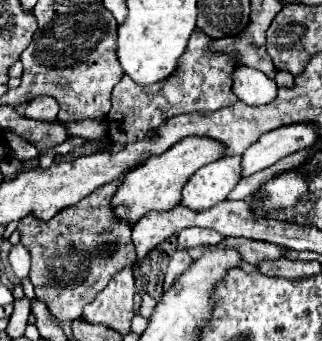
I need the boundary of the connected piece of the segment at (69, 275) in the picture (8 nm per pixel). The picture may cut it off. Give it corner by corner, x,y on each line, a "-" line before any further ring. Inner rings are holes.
120,174
116,180
104,184
102,188
98,188
96,192
92,192
90,196
80,200
78,204
60,210
50,220
36,220
36,216
26,216
18,224
18,232
22,236
20,242
28,248
30,256
32,256
30,280
34,284
36,298
46,302
48,310
52,312
52,316
56,320
70,320
72,322
72,320
80,318
82,308
86,304
90,304
102,288
106,288
106,284
110,282
110,278
116,272
120,272
124,266
134,266
136,264
136,248
134,248
132,238
130,238
132,224
128,224
128,220
116,218
116,214
112,210
112,204
110,204
112,196
116,194
116,190
118,190
118,186
122,184
124,178
126,176

